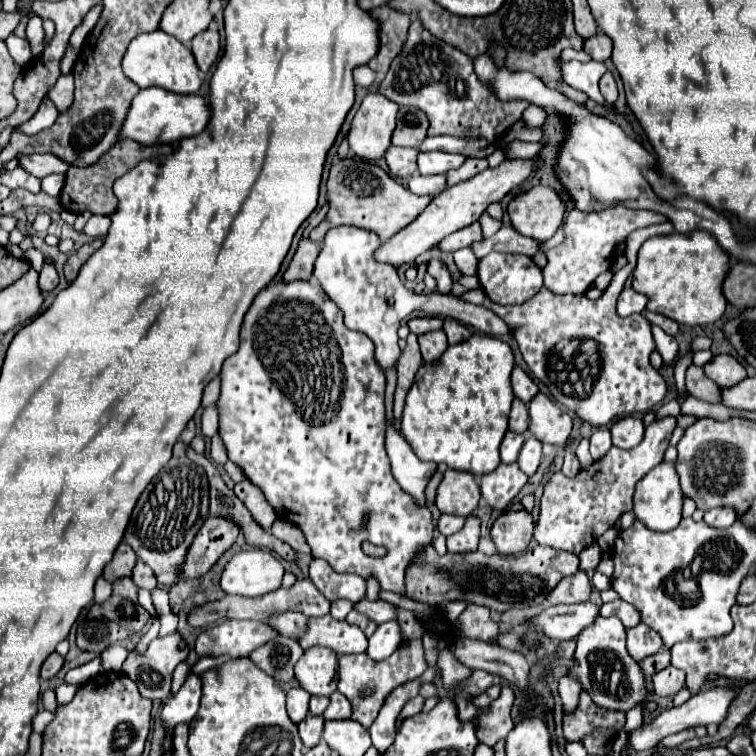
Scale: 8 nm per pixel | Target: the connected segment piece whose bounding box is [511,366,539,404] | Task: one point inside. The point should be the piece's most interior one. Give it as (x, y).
(524, 388)

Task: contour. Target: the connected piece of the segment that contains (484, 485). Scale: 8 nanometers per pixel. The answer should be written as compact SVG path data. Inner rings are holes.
M499 464L493 472L481 476L481 496L493 510L505 512L511 500L525 486L527 474L519 470L517 464Z

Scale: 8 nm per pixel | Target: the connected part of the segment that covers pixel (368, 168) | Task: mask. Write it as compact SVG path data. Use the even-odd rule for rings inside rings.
M361 158L337 160L331 166L327 190L329 190L329 204L331 206L329 206L325 220L309 232L309 238L313 242L321 242L329 228L341 226L341 224L351 224L351 226L375 230L379 234L379 238L385 242L391 236L395 236L401 228L409 226L434 198L431 195L411 194L405 186L395 182L379 166L371 166L369 162L365 162Z

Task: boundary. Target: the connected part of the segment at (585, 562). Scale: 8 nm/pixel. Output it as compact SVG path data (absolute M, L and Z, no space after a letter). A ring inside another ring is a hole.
M591 544L589 548L583 548L583 552L579 554L579 568L585 572L593 572L601 560L601 548L597 544Z

